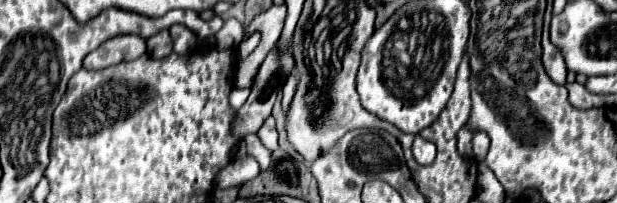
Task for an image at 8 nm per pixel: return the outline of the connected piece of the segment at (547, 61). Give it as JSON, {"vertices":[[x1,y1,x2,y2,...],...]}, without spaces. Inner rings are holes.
{"vertices":[[543,38,541,44,543,44,543,66,545,66,547,74,551,76,553,82,565,84,567,66,565,66,565,60,561,58,561,52,549,42,549,38]]}

